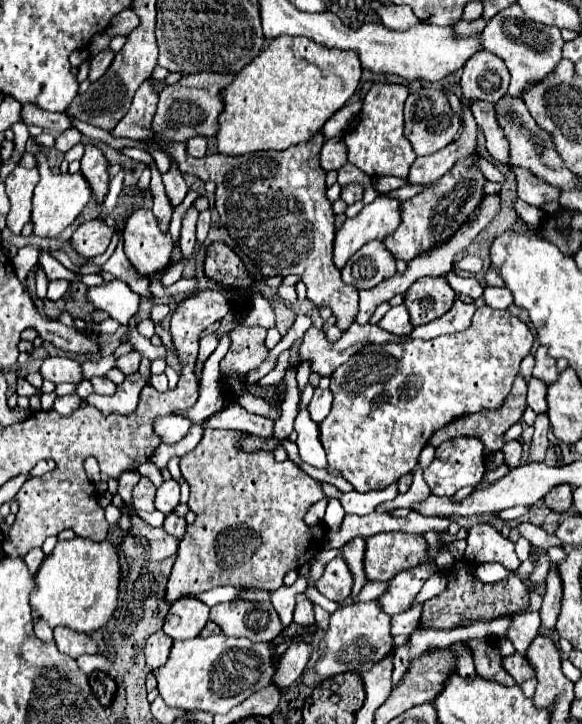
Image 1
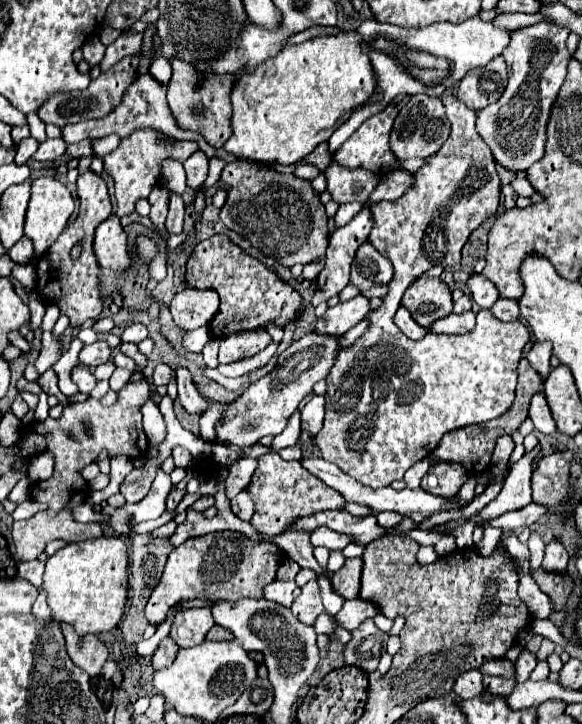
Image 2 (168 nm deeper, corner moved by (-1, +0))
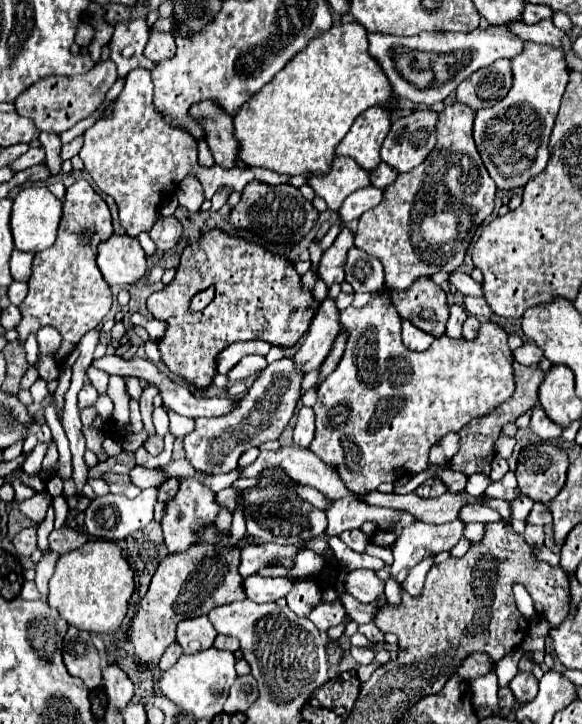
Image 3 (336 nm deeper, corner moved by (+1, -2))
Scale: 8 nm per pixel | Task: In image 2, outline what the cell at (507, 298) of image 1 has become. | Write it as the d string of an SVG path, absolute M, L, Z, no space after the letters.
M472 274L466 282L468 292L472 296L472 300L480 306L480 308L490 308L500 296L498 290L494 288L494 284L490 284L490 280L486 280L482 274Z

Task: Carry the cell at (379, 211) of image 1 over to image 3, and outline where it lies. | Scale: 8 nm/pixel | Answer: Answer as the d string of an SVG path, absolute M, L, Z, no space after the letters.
M342 228L338 234L336 242L324 252L320 266L318 266L318 276L324 280L326 286L332 284L342 284L344 282L344 262L346 262L346 252L354 246L354 234L350 228Z

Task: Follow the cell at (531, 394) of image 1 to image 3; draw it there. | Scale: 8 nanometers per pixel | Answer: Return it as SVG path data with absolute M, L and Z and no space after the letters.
M534 406L532 408L532 420L530 420L530 428L542 438L542 440L552 440L552 438L560 438L562 436L562 428L558 424L554 424L542 410L542 406Z

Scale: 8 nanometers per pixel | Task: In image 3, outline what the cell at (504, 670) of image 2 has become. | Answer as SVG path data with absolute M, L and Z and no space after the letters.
M472 654L464 660L464 664L458 668L458 676L464 680L476 680L478 676L484 676L488 672L494 672L494 662L486 654Z

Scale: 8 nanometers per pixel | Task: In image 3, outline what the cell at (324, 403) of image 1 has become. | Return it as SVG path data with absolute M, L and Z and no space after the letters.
M302 406L298 412L298 422L294 428L294 444L300 448L308 448L314 438L314 410Z

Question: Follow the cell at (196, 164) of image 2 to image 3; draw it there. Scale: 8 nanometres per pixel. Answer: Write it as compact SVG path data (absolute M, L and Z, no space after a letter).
M184 178L184 182L180 182L178 190L176 190L176 196L180 200L180 204L190 210L190 212L196 212L200 210L200 204L204 202L204 194L202 194L202 186L200 186L200 180L198 178Z

